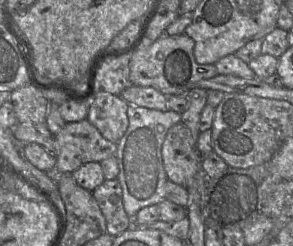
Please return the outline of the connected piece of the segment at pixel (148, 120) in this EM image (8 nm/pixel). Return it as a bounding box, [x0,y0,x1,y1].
[117,104,181,218]

